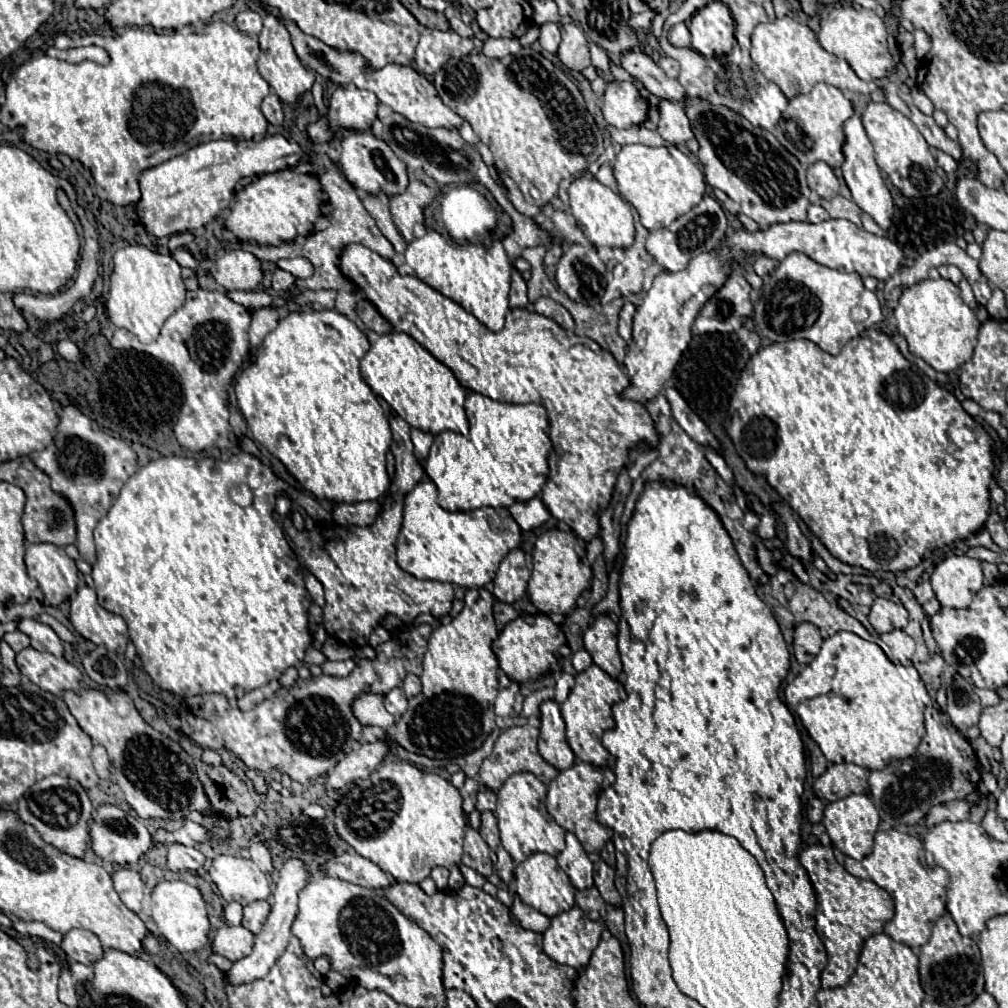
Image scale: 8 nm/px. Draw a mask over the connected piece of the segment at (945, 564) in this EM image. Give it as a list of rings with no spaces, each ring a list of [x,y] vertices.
[[[951,555],[935,567],[931,585],[943,607],[963,609],[983,587],[981,561],[967,555]]]

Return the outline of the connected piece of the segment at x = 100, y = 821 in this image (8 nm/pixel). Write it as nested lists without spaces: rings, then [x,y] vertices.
[[[109,803],[99,805],[95,809],[95,815],[93,815],[93,821],[91,821],[91,827],[89,827],[89,839],[91,839],[91,849],[99,859],[103,859],[105,863],[117,863],[121,867],[137,863],[139,857],[147,849],[153,847],[151,845],[151,833],[143,825],[143,821],[125,813],[117,805],[109,805]]]

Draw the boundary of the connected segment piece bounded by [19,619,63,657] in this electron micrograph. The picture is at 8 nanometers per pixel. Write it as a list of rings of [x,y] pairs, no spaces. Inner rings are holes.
[[[19,619],[19,631],[31,637],[31,647],[37,651],[49,651],[55,657],[63,657],[63,641],[57,637],[57,633],[35,619]]]

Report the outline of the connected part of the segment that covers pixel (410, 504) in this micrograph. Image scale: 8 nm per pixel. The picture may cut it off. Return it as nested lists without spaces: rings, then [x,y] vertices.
[[[421,481],[405,495],[403,529],[397,539],[397,561],[401,569],[417,579],[433,579],[461,587],[485,587],[493,581],[501,559],[519,545],[521,527],[505,507],[449,513],[435,501],[433,481]]]

